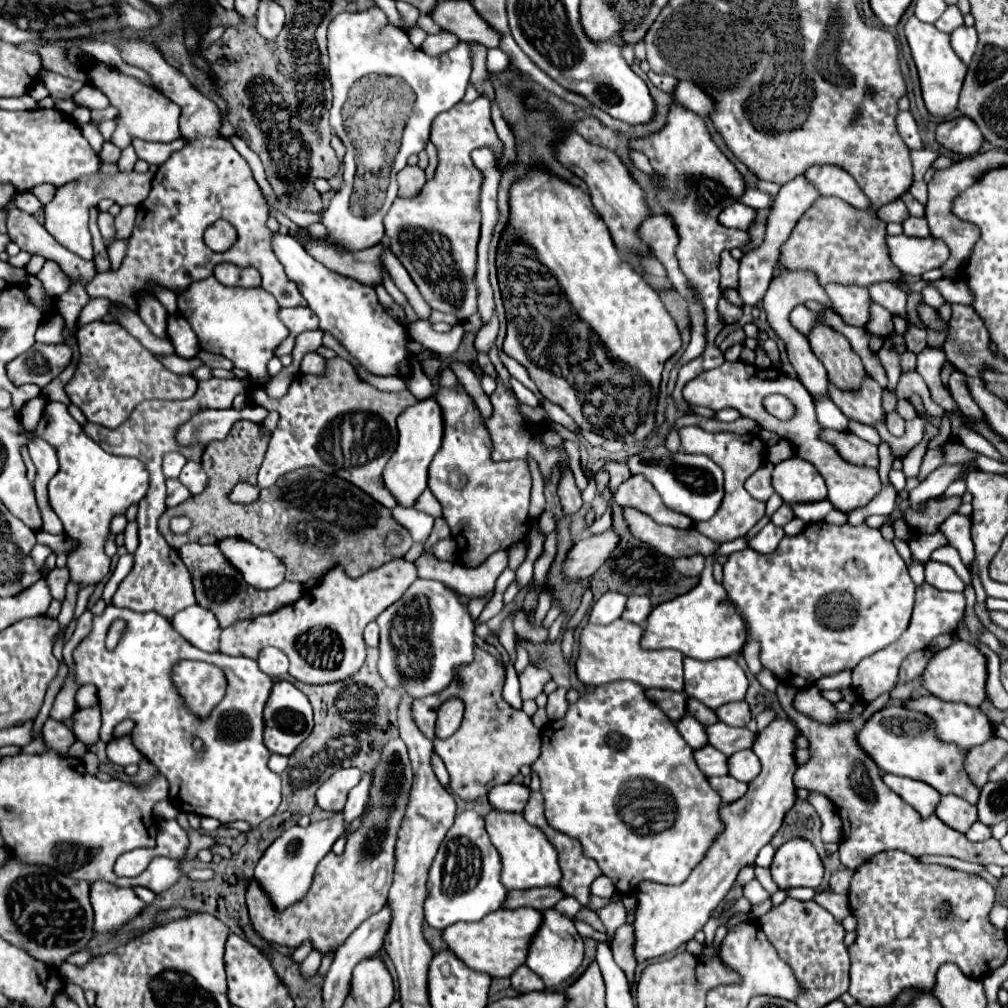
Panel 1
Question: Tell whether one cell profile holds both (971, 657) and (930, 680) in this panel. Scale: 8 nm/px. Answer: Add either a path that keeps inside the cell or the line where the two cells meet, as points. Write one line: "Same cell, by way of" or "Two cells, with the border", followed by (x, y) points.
Same cell, by way of (952, 679)

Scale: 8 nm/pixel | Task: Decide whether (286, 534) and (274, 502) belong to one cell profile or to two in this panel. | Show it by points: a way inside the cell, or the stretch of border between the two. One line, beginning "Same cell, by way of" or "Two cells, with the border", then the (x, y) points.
Same cell, by way of (285, 521)

